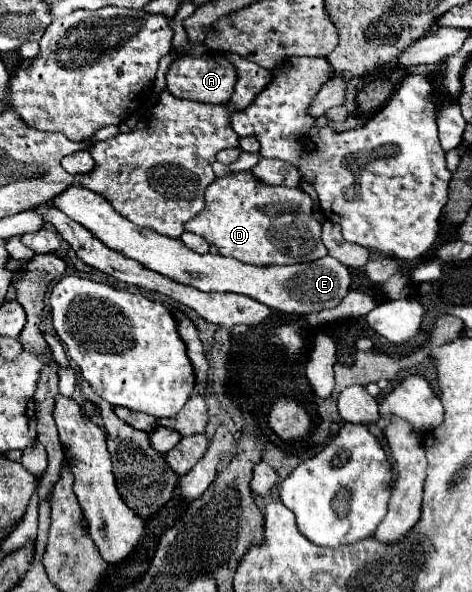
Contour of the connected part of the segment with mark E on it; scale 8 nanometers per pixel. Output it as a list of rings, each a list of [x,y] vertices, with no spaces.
[[[67,187],[59,199],[51,199],[51,205],[63,211],[69,219],[75,219],[83,227],[87,227],[97,239],[101,239],[107,247],[143,263],[151,271],[157,271],[177,283],[191,285],[199,291],[215,291],[215,293],[243,293],[273,311],[281,311],[287,315],[307,315],[319,313],[329,307],[337,307],[343,297],[349,293],[351,273],[333,257],[323,257],[313,263],[299,265],[269,265],[257,267],[249,263],[235,261],[223,255],[199,255],[183,245],[181,239],[171,239],[167,235],[159,235],[157,231],[139,227],[129,219],[121,217],[103,195],[95,195],[87,191],[87,187]]]

